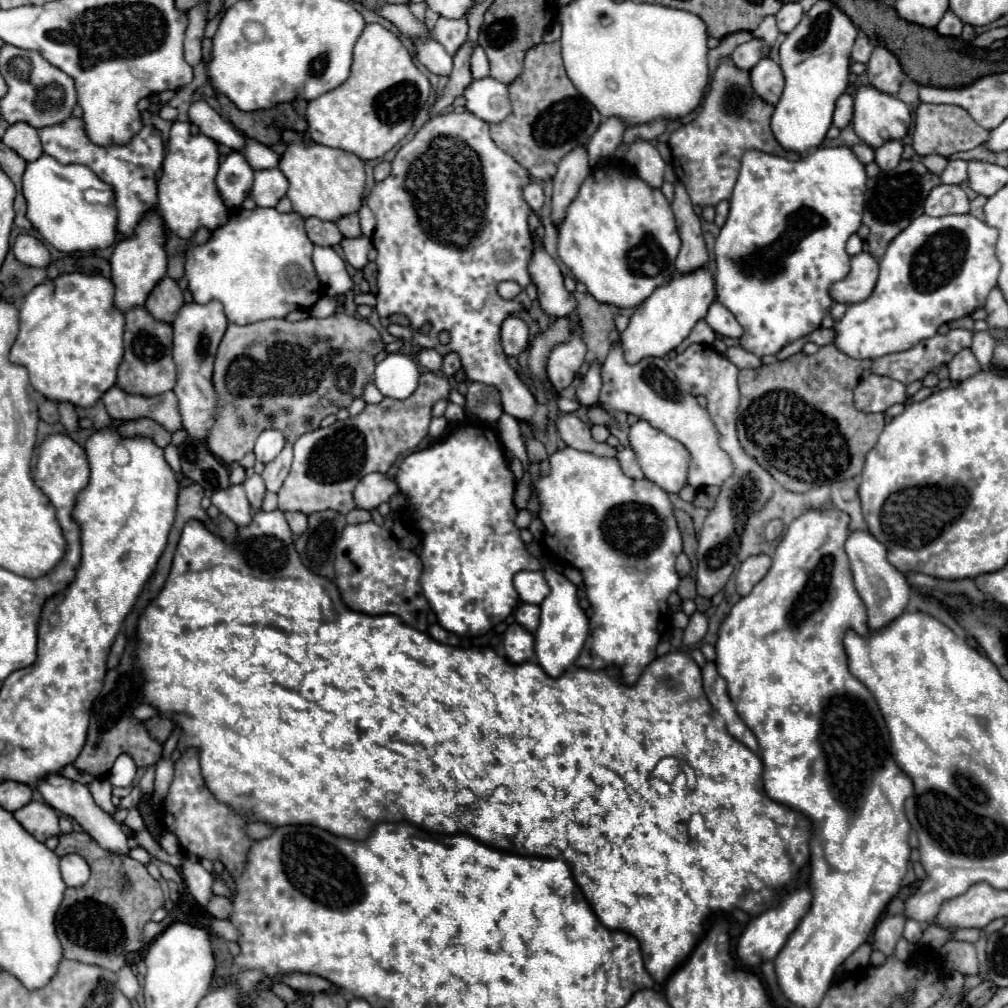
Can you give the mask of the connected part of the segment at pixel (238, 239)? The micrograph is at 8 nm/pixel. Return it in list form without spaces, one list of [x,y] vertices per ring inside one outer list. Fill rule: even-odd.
[[[256,207],[252,211],[234,211],[230,215],[230,221],[226,225],[222,225],[220,229],[216,229],[212,233],[212,237],[208,239],[208,243],[204,245],[194,245],[188,249],[186,253],[186,279],[188,279],[188,285],[190,285],[190,291],[192,291],[192,297],[196,303],[208,303],[208,301],[220,301],[224,305],[224,311],[226,311],[226,317],[230,323],[236,323],[236,325],[250,325],[250,323],[256,323],[256,321],[264,321],[264,319],[284,319],[288,313],[292,311],[298,311],[298,309],[310,309],[320,297],[322,297],[322,283],[316,275],[316,269],[312,265],[312,241],[308,241],[308,235],[306,235],[306,229],[304,229],[304,219],[298,215],[298,213],[278,213],[276,209],[262,209],[262,207]]]

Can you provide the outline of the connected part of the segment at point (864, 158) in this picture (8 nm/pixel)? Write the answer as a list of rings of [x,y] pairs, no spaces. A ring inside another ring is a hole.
[[[858,143],[852,147],[852,151],[856,153],[856,157],[866,165],[870,161],[874,161],[874,149],[870,145],[864,145],[864,143]]]

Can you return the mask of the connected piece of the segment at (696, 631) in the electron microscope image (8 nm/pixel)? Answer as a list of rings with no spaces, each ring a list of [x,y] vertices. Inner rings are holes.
[[[696,611],[692,617],[690,617],[690,623],[688,627],[684,629],[684,645],[692,645],[692,643],[698,643],[702,641],[702,637],[706,635],[706,629],[708,629],[708,619],[704,613]]]

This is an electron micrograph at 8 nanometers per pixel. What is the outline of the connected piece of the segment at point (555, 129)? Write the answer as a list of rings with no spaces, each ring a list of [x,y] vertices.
[[[558,41],[540,43],[528,49],[524,69],[520,77],[508,85],[508,93],[512,113],[500,123],[490,123],[490,137],[502,151],[512,155],[532,179],[552,179],[558,161],[576,145],[586,143],[600,125],[600,113],[586,103],[568,79]]]

